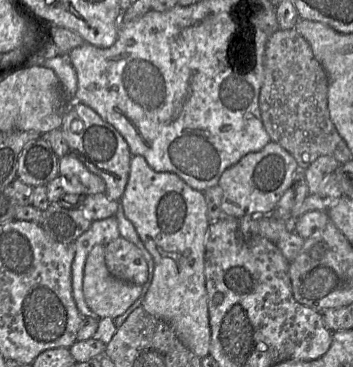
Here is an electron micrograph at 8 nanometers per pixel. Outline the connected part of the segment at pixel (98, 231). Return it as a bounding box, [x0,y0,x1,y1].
[71,216,120,317]

